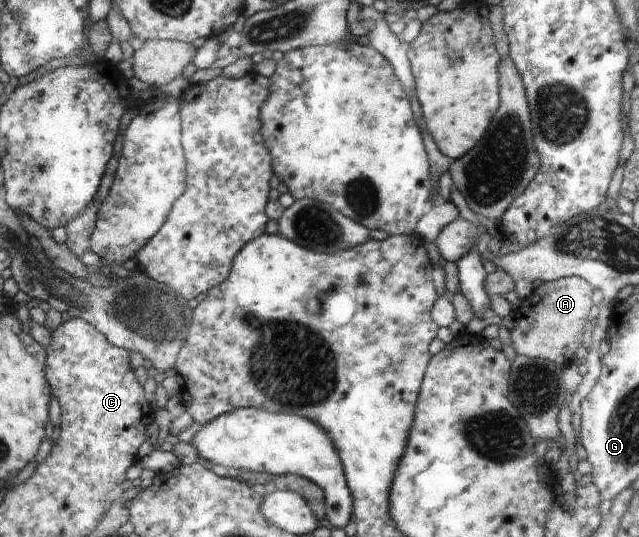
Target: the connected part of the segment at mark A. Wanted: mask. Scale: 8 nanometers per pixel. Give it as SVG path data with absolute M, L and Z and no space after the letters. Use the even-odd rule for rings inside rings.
M564 276L554 282L542 282L530 299L530 309L515 311L511 340L518 354L554 362L565 367L574 359L576 349L582 344L582 327L592 309L592 287L578 276ZM520 313L532 313L536 319L522 319ZM548 317L548 319L546 319Z

